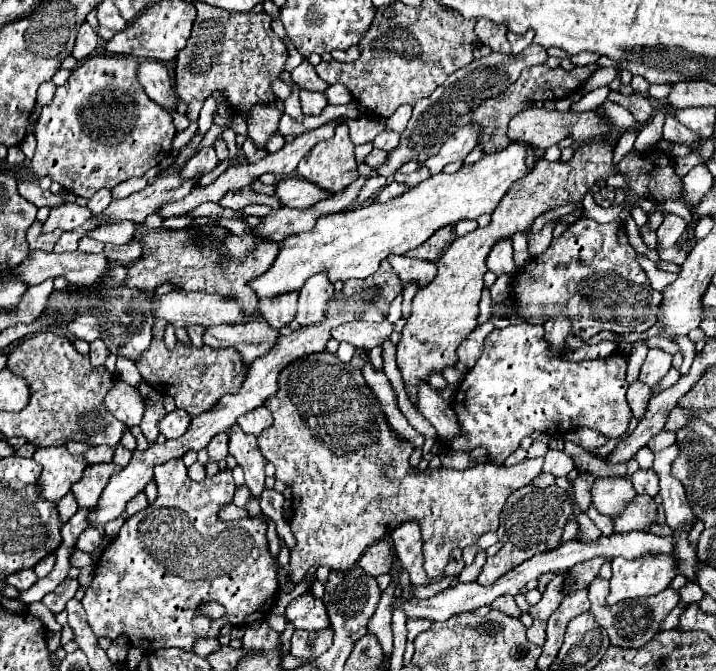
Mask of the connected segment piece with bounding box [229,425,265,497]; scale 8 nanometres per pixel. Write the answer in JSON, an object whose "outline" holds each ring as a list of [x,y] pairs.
{"outline":[[[237,425],[229,431],[229,453],[245,471],[245,483],[253,497],[259,497],[265,489],[265,457],[259,451],[257,439],[245,435]]]}

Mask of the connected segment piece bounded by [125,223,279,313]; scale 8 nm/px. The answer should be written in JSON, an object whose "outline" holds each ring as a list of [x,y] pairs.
{"outline":[[[145,223],[137,225],[133,239],[139,239],[143,245],[141,257],[129,267],[129,279],[125,281],[129,287],[139,289],[155,289],[163,283],[173,287],[181,287],[185,291],[205,291],[217,293],[223,297],[237,299],[245,311],[253,313],[257,307],[257,295],[253,295],[251,287],[247,287],[249,279],[265,273],[273,259],[279,253],[275,241],[261,239],[261,235],[253,235],[253,231],[245,231],[243,235],[235,235],[231,231],[225,233],[225,241],[221,243],[221,251],[213,251],[211,245],[199,247],[205,237],[193,231],[193,227],[185,229],[149,229]]]}

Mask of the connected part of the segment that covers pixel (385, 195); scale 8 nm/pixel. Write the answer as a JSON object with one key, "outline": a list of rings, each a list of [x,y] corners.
{"outline":[[[393,181],[393,183],[389,183],[385,189],[381,189],[381,191],[379,191],[377,201],[385,201],[385,199],[393,199],[393,197],[397,197],[397,195],[403,195],[407,189],[409,189],[407,185]]]}

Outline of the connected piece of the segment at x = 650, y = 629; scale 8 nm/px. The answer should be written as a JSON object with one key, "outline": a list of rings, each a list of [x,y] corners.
{"outline":[[[595,577],[587,591],[589,591],[589,601],[591,601],[589,611],[595,615],[597,623],[607,629],[611,645],[617,645],[617,647],[635,647],[635,649],[643,647],[659,631],[659,623],[663,621],[663,617],[679,603],[679,593],[675,589],[667,587],[665,591],[661,591],[657,595],[645,597],[645,599],[633,599],[627,603],[607,607],[605,597],[609,593],[609,581],[601,579],[601,577]]]}

